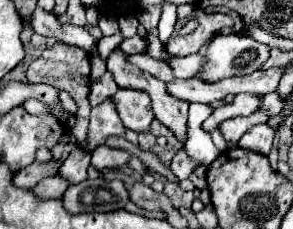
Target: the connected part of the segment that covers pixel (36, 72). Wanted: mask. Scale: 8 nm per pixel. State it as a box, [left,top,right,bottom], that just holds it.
[27,42,91,142]

